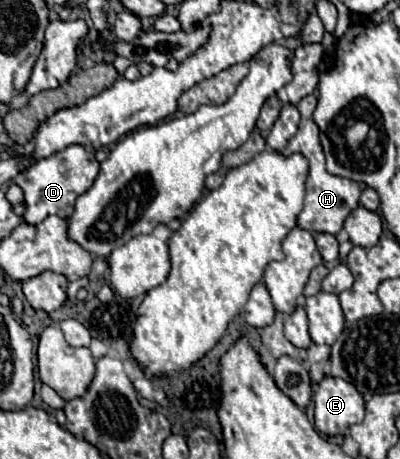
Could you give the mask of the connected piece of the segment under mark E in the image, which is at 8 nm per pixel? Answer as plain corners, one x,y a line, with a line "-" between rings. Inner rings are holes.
325,376
315,394
315,428
325,436
345,434
351,424
365,416
365,402
357,388
343,378

